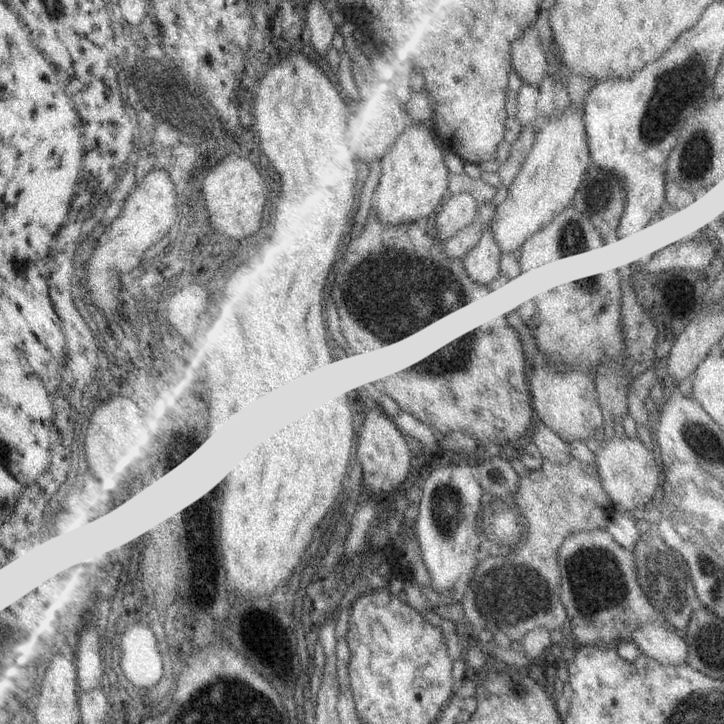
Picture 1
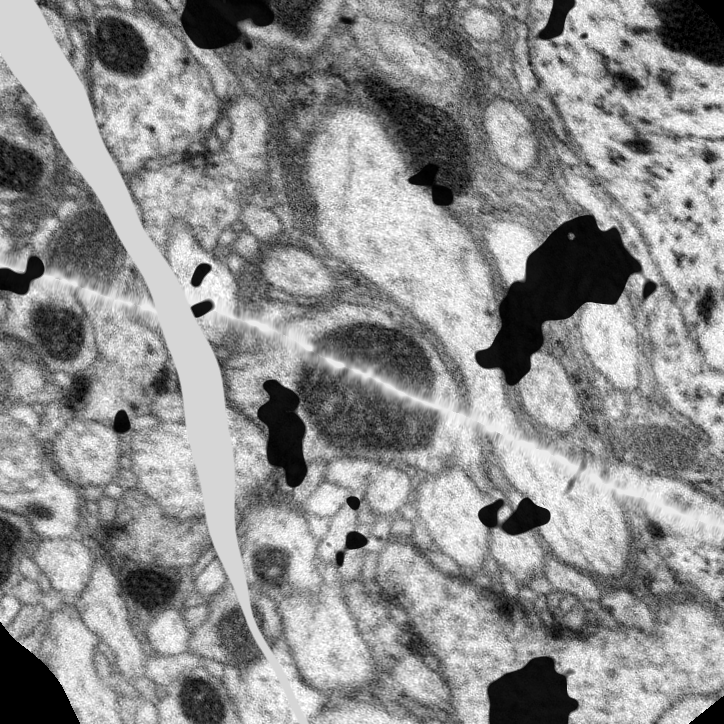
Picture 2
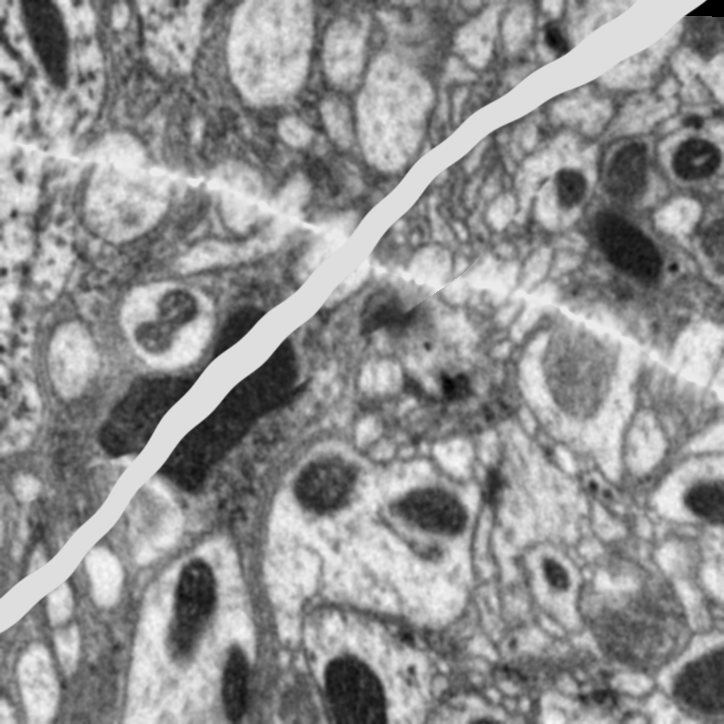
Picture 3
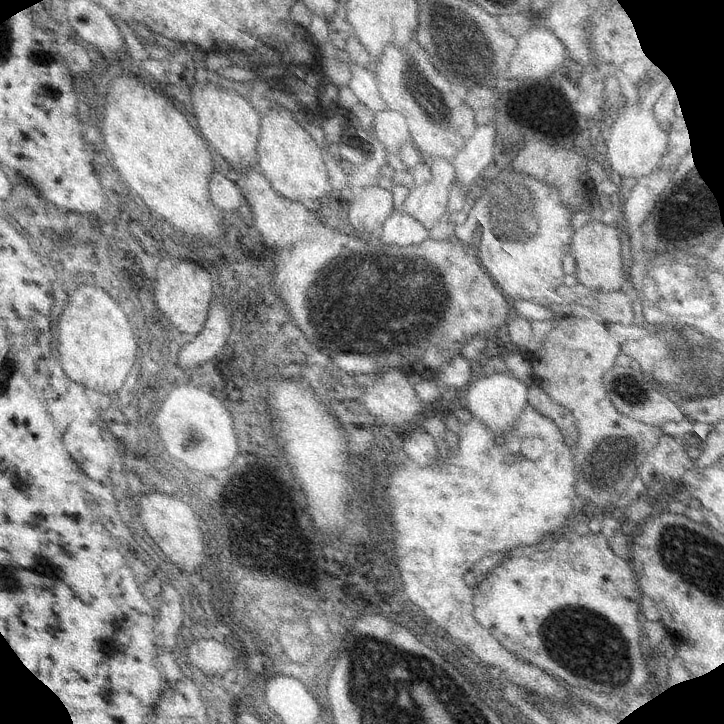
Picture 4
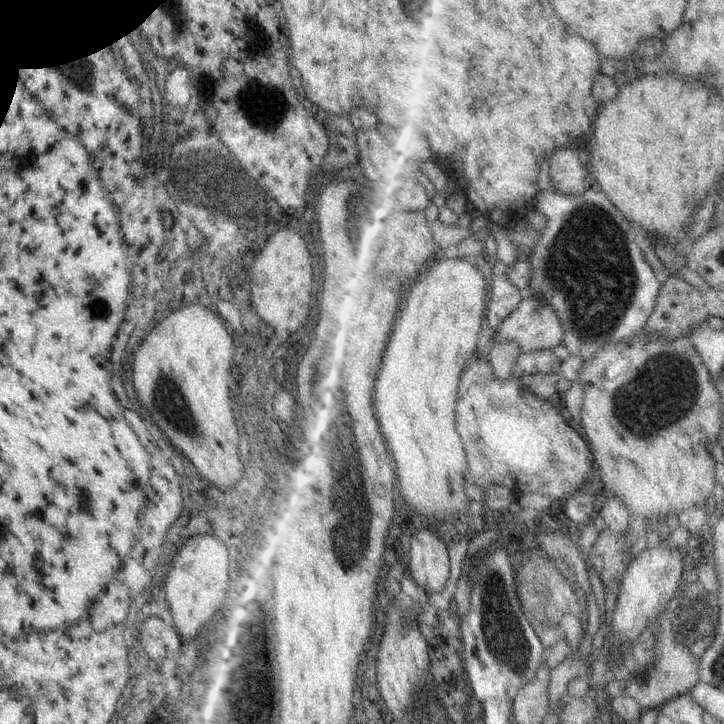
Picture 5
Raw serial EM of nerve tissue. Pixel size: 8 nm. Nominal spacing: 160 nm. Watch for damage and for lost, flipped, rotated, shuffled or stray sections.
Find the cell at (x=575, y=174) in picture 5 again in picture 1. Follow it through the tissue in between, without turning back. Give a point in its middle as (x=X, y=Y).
(x=528, y=59)

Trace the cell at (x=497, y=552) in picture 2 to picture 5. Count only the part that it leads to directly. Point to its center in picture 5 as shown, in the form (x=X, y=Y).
(x=408, y=245)

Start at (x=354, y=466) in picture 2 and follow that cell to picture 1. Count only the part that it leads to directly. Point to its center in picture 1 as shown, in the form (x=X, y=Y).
(x=482, y=265)

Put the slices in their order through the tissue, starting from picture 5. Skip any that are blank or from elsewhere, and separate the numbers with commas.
5, 1, 2, 4, 3

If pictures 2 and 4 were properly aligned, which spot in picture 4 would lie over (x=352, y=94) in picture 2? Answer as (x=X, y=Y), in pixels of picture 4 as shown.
(x=343, y=598)

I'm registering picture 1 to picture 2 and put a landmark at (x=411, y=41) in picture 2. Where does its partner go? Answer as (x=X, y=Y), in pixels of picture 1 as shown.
(x=160, y=561)

